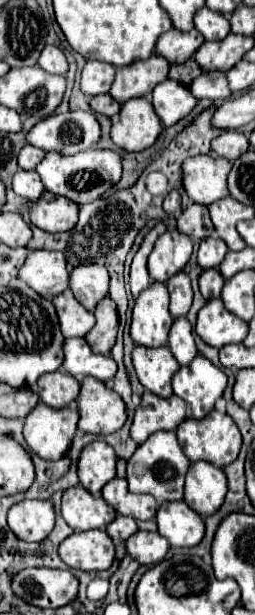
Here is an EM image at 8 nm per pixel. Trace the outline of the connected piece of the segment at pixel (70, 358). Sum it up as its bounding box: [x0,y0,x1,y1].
[61,337,117,381]

